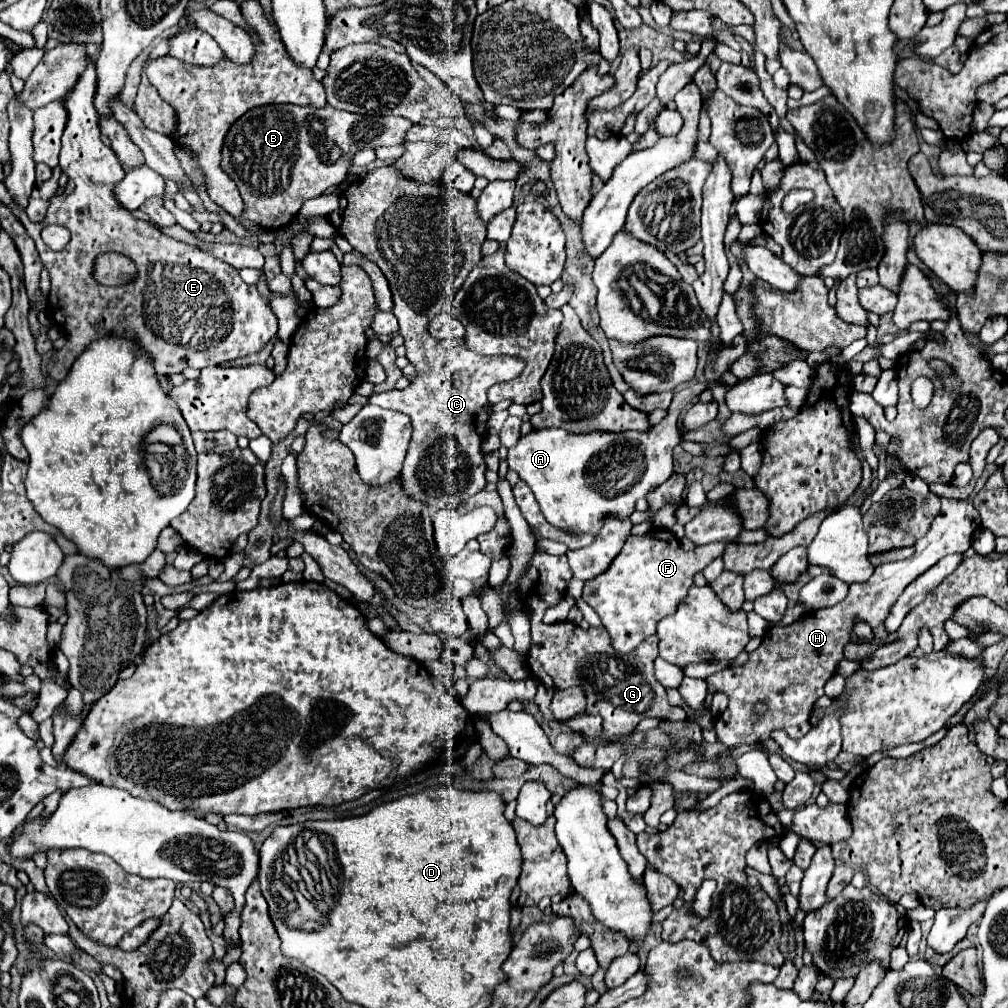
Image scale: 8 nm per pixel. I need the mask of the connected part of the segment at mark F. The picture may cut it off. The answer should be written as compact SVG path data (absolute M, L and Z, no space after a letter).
M653 528L645 536L629 536L611 566L597 578L585 582L583 600L599 614L613 648L629 654L629 650L635 650L647 636L655 634L661 618L677 612L677 606L693 584L693 576L719 558L727 544L729 542L711 542L685 552L675 534L665 528Z

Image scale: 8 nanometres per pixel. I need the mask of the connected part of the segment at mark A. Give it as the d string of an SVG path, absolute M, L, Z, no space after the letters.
M721 376L711 382L695 382L675 392L669 414L651 432L573 434L561 428L533 430L507 454L509 468L533 490L545 520L569 534L597 534L607 516L629 518L635 502L661 486L673 474L673 448L681 442L677 418L681 410L713 384L725 384Z

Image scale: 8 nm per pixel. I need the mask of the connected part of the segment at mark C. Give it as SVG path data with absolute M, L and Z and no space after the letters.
M455 346L445 352L441 366L435 364L427 372L415 374L415 380L409 378L409 388L369 396L369 404L411 416L413 438L401 470L403 486L411 498L431 504L431 510L439 510L443 506L435 506L435 500L449 502L455 496L467 500L485 488L487 466L479 446L487 434L487 420L491 416L487 390L497 382L517 378L523 368L525 362L513 356L479 356L465 346Z

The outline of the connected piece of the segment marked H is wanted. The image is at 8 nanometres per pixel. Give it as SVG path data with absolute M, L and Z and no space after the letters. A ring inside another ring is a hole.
M941 498L941 512L939 516L933 520L931 530L919 538L915 542L915 554L907 560L901 562L887 562L883 566L877 566L873 576L867 582L861 584L851 584L849 594L843 602L839 602L833 608L823 608L823 610L815 610L811 614L805 614L803 620L797 620L789 626L773 626L767 630L767 634L763 636L761 646L749 654L747 662L741 666L733 666L727 668L723 672L713 674L711 678L707 678L707 684L713 684L719 692L725 692L729 696L729 708L725 710L725 746L737 746L739 744L739 734L743 734L743 740L747 744L759 744L763 740L769 738L771 730L785 730L793 740L803 738L809 730L809 716L813 710L813 704L817 698L823 696L823 686L825 682L837 672L839 662L843 660L843 648L849 642L849 632L853 630L853 618L861 616L865 622L871 624L871 628L877 628L879 624L885 622L893 602L899 598L899 594L925 570L929 570L931 566L935 566L943 556L947 554L955 554L955 552L965 552L971 546L971 540L975 536L975 532L981 526L981 518L979 512L975 510L975 506L971 504L971 500L947 500ZM757 702L765 702L767 704L767 712L757 714L753 712L753 706Z

